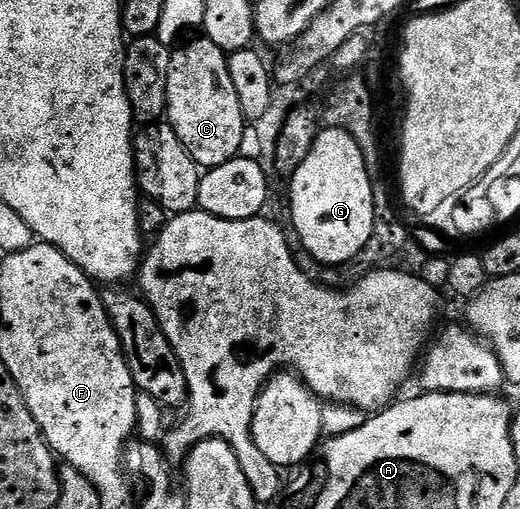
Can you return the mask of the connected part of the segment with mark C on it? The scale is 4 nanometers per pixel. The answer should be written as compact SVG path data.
M206 38L171 52L165 120L203 170L216 168L239 156L245 121L233 80L229 78L227 57L228 53Z

